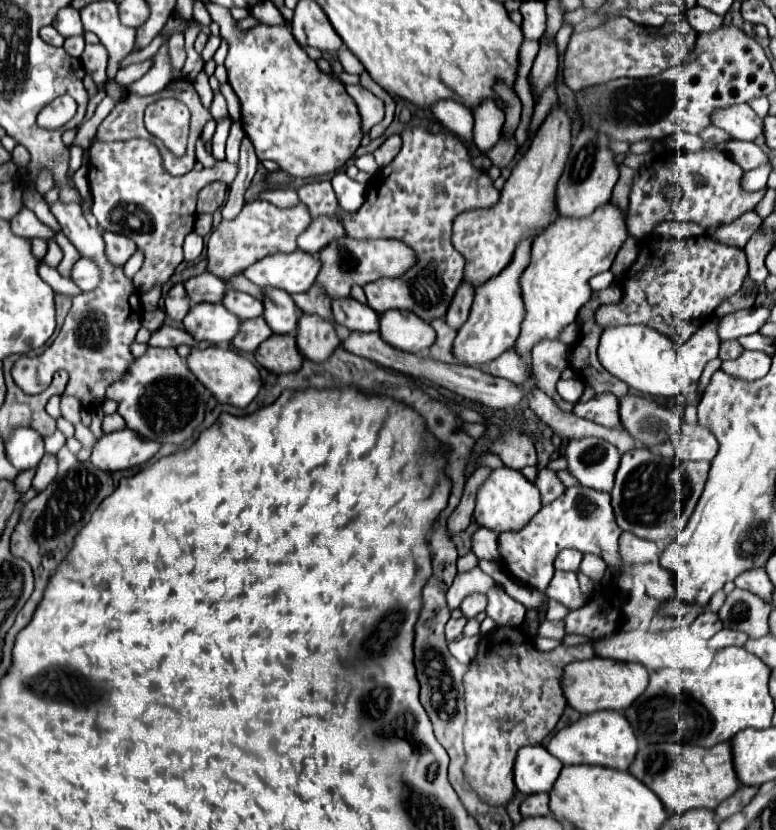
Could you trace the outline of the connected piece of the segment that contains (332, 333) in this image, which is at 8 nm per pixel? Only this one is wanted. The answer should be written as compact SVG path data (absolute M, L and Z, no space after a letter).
M302 314L298 320L296 342L302 356L312 362L326 362L330 354L334 354L334 350L340 346L334 324L308 314Z

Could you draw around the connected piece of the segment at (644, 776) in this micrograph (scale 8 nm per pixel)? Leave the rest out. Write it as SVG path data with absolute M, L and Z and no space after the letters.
M676 742L648 744L638 750L628 772L644 782L674 814L684 814L690 808L714 810L724 798L732 796L740 784L734 772L730 742L722 742L712 748L682 746Z

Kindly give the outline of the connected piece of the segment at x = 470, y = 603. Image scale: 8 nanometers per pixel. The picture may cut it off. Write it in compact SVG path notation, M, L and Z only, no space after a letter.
M470 594L468 598L464 598L464 602L460 604L460 610L464 612L466 618L474 618L476 614L484 612L486 608L486 596L484 594Z

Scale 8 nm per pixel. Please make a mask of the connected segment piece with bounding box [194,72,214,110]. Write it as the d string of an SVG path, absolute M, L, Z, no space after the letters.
M200 72L200 76L196 78L194 88L196 88L198 96L200 96L202 106L204 106L206 110L210 110L210 104L212 104L212 100L214 100L214 92L212 92L212 88L210 88L210 84L208 84L208 76L206 76L204 72Z

